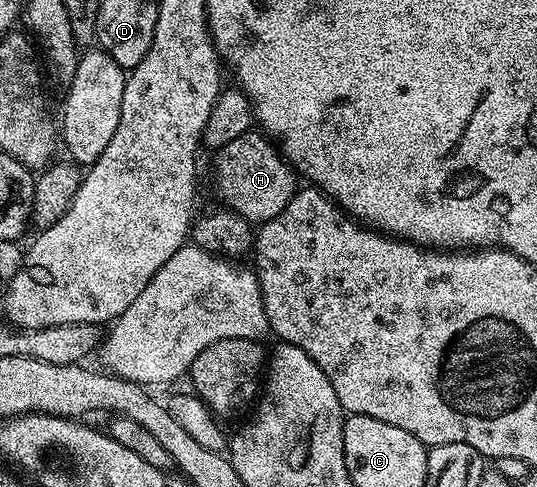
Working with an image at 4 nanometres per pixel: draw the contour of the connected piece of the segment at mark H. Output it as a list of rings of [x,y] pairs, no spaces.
[[[249,131],[226,147],[215,150],[216,157],[216,193],[221,197],[223,204],[231,209],[233,213],[242,215],[250,223],[263,223],[274,219],[290,203],[298,188],[298,174],[287,161],[284,154],[263,132]]]

